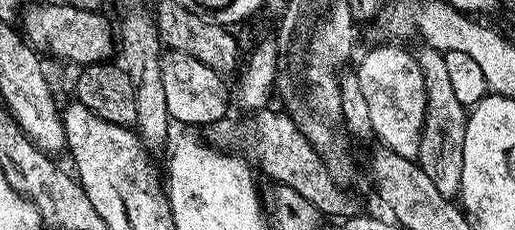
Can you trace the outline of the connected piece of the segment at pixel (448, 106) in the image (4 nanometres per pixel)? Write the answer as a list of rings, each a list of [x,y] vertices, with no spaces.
[[[430,47],[421,49],[421,51],[418,50],[417,60],[425,79],[427,106],[417,160],[419,166],[425,171],[425,175],[429,175],[429,179],[437,187],[437,191],[441,191],[441,195],[449,199],[455,199],[458,198],[461,187],[461,163],[465,155],[468,110],[459,102],[457,94],[453,91],[443,54],[438,49]]]

